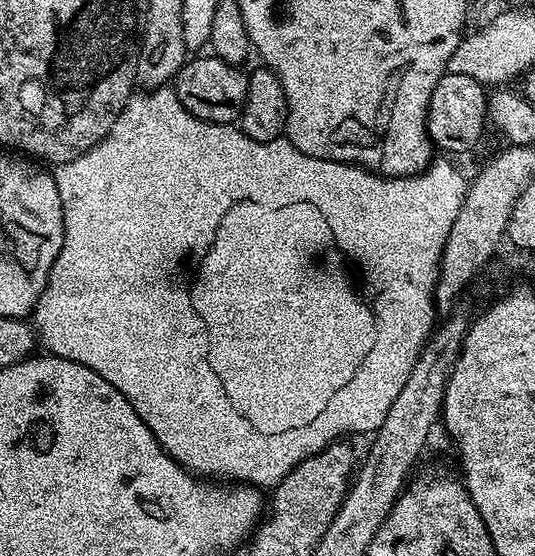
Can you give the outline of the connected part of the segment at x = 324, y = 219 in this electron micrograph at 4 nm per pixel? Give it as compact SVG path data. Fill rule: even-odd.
M162 86L142 91L142 93L142 96L134 94L129 97L128 106L119 114L115 126L111 126L111 130L107 134L107 138L103 138L103 142L99 142L91 150L87 150L87 154L83 154L71 162L56 165L53 177L59 186L59 198L65 219L65 237L63 238L63 246L59 250L59 258L55 258L55 266L51 266L47 286L39 298L37 307L31 313L35 336L40 347L41 344L45 347L42 349L46 353L62 356L71 362L79 362L83 366L95 370L95 374L99 374L99 378L111 382L111 386L115 386L115 390L119 390L119 394L123 394L123 398L127 398L127 402L131 402L131 406L139 414L139 418L143 418L143 422L151 430L151 434L155 434L159 446L163 446L165 453L177 464L183 465L187 471L201 478L228 478L233 482L252 484L262 490L272 490L276 488L280 480L287 478L287 474L291 474L291 470L295 470L295 466L299 466L307 457L322 452L328 444L334 443L338 438L348 437L345 436L348 432L373 434L383 426L383 422L387 418L387 410L391 410L395 398L399 398L403 386L407 386L407 378L411 378L411 370L415 366L417 357L420 356L426 340L434 331L433 312L435 313L435 293L441 270L441 255L445 249L447 234L451 234L451 226L455 226L455 218L465 201L467 176L465 180L464 174L449 161L452 160L449 158L434 159L424 172L415 176L378 176L368 168L355 164L340 164L338 160L320 160L314 156L303 154L287 138L259 142L233 124L212 124L209 120L195 118L195 114L191 114L183 106L183 102L179 102L176 87ZM133 296L141 296L141 298L145 298L145 302L141 300L139 308L133 308L135 302L125 300L125 298L133 298Z

